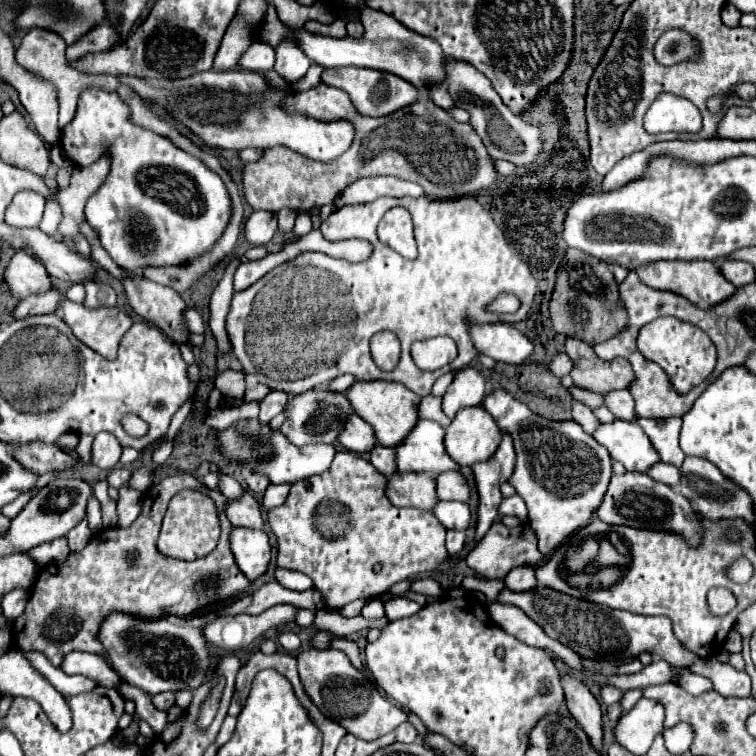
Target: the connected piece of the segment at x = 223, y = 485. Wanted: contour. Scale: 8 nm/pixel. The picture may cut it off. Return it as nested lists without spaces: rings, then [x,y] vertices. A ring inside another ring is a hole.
[[[222,476],[222,480],[220,480],[220,492],[224,494],[224,496],[228,496],[228,498],[242,498],[242,494],[244,494],[244,488],[234,480],[234,478],[230,478],[230,476]]]

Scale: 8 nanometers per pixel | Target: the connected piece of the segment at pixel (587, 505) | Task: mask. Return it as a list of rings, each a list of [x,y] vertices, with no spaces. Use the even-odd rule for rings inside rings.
[[[500,388],[492,390],[484,400],[484,408],[494,416],[494,420],[502,428],[502,432],[508,432],[514,438],[516,468],[508,482],[524,498],[524,502],[528,506],[528,516],[530,516],[528,524],[532,526],[532,530],[538,536],[540,552],[548,556],[558,546],[562,546],[564,540],[568,540],[578,530],[582,530],[588,524],[588,520],[592,518],[592,514],[596,512],[596,506],[600,506],[600,502],[606,494],[608,482],[610,482],[610,476],[612,476],[610,454],[604,446],[594,442],[594,438],[588,436],[574,420],[552,422],[552,420],[540,418],[538,414],[532,414],[532,410],[528,410],[528,406],[524,406],[522,402],[516,402],[516,398],[512,398],[512,394],[508,394],[506,390],[500,390]]]

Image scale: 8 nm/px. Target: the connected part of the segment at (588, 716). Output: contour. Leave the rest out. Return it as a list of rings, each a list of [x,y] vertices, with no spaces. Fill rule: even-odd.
[[[564,676],[562,686],[564,686],[570,714],[578,720],[582,730],[588,734],[592,748],[600,752],[602,750],[602,712],[600,712],[598,700],[590,694],[590,690],[582,682],[574,680],[572,676]]]

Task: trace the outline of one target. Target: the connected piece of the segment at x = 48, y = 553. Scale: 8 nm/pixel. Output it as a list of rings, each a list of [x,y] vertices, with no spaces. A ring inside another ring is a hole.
[[[56,538],[52,542],[44,542],[40,546],[34,546],[28,554],[42,566],[44,564],[60,564],[68,558],[70,548],[68,548],[66,538]]]

